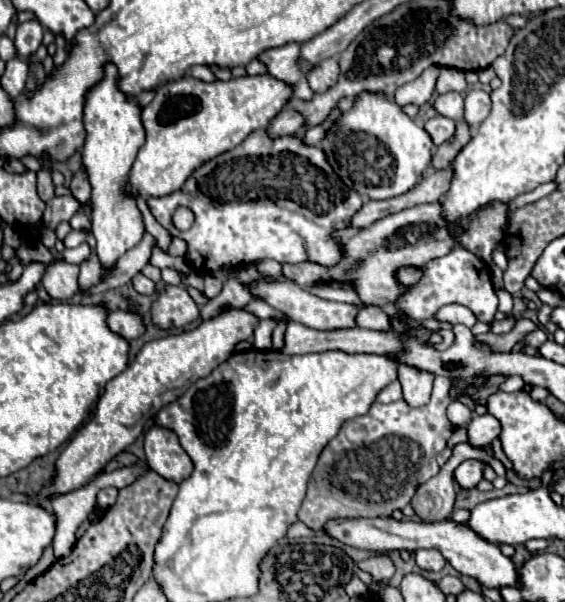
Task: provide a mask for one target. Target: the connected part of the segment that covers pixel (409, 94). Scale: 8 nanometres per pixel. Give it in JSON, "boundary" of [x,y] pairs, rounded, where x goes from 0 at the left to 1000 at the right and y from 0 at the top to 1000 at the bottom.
{"boundary":[[[761,110],[736,133],[708,143],[701,150],[701,173],[708,173],[708,176],[715,176],[715,173],[736,173],[736,176],[754,173],[768,156],[775,123],[779,123],[779,110]]]}

